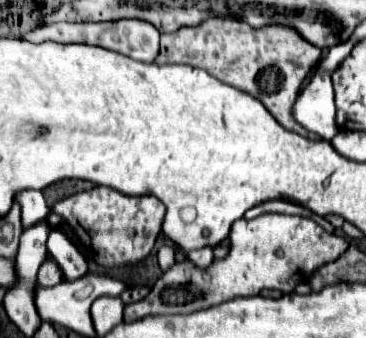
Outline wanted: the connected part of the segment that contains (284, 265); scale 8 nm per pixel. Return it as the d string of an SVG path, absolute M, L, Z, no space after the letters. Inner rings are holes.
M266 213L258 219L238 219L229 234L230 253L226 259L216 259L208 269L194 267L188 259L174 263L170 271L154 283L150 293L136 303L124 307L124 321L138 321L146 315L176 315L194 313L220 305L234 297L258 295L260 289L278 289L282 293L292 293L302 279L338 259L350 245L344 237L324 231L318 223L306 217L288 217Z

